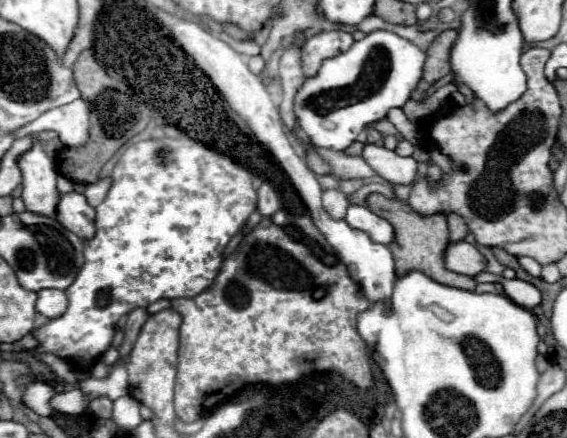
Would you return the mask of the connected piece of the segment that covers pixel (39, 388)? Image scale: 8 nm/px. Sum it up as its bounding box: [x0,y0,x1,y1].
[21,379,53,417]

